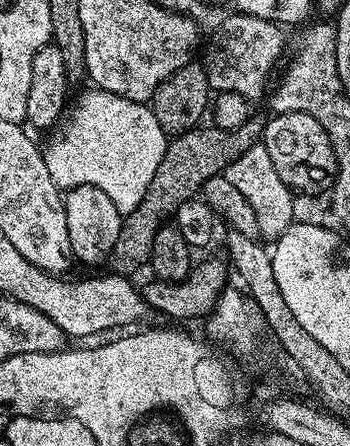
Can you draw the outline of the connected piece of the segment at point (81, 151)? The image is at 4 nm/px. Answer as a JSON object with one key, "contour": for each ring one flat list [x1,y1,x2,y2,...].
{"contour":[[89,87,89,90,78,99,77,106,72,109,73,106,68,110,64,120,52,130,53,138,50,139,49,146,44,146,43,149,47,171,51,171,51,179,62,191,84,185,99,187,99,191,103,191,103,195,107,195,107,199,115,203,122,215,135,211,143,195,147,195,147,186,150,185,159,163,163,160,167,134,163,127,159,127,159,119,155,119,148,104,123,99,119,95,111,95,96,87]]}

